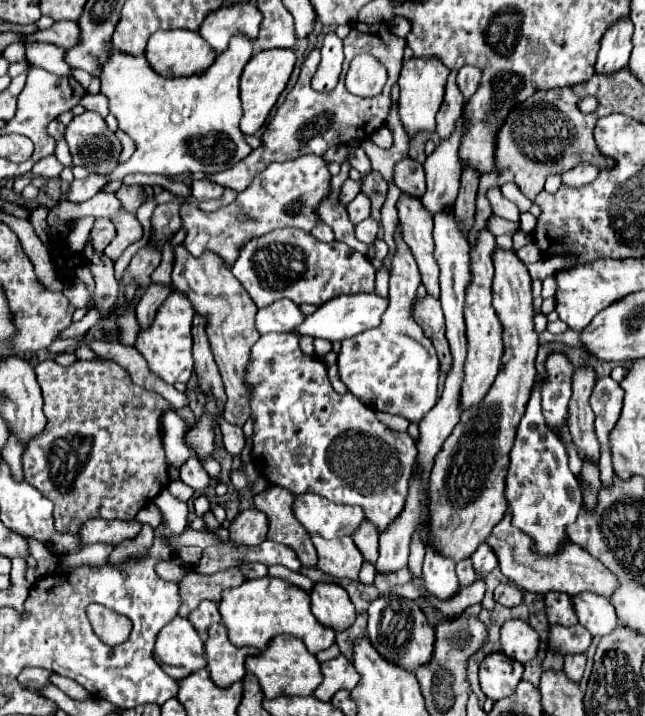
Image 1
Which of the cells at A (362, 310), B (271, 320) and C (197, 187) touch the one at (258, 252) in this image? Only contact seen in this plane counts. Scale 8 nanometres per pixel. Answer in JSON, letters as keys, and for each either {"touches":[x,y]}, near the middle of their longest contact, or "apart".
{"A":{"touches":[345,293]},"B":{"touches":[279,300]},"C":"apart"}

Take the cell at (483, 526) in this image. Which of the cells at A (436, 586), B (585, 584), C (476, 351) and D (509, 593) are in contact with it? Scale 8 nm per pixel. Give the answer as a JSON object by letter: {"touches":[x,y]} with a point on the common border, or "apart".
{"A":{"touches":[441,554]},"B":{"touches":[494,525]},"C":{"touches":[501,333]},"D":"apart"}

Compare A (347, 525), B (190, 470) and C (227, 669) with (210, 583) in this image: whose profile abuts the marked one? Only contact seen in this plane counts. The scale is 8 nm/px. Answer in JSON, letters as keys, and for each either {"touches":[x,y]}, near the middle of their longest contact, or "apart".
{"A":"apart","B":"apart","C":"apart"}

